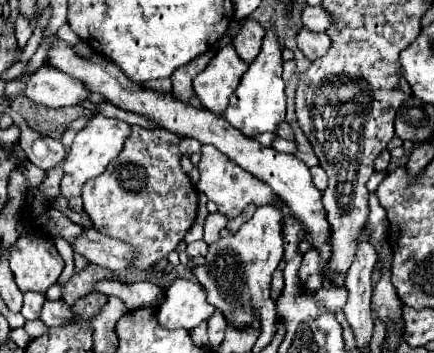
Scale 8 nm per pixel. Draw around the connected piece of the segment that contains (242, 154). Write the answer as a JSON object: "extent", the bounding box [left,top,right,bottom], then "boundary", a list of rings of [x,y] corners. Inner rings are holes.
{"extent":[47,36,331,270],"boundary":[[[53,36],[53,46],[51,46],[47,58],[61,72],[73,74],[75,78],[83,80],[91,92],[103,94],[109,104],[115,104],[115,106],[119,106],[123,110],[129,110],[129,112],[135,112],[135,114],[143,114],[149,120],[153,120],[155,124],[159,124],[161,128],[167,128],[171,132],[179,134],[179,136],[189,136],[189,138],[197,138],[201,144],[211,144],[211,146],[219,148],[225,156],[229,156],[235,164],[239,164],[243,170],[251,172],[255,178],[259,178],[265,184],[269,184],[275,190],[275,194],[291,208],[291,214],[305,224],[307,238],[313,240],[313,246],[321,254],[323,268],[327,270],[327,264],[329,264],[329,258],[331,258],[331,246],[329,246],[331,238],[329,238],[327,214],[323,210],[321,192],[311,182],[309,168],[297,156],[277,152],[277,150],[273,150],[269,146],[259,144],[255,138],[243,138],[243,134],[239,134],[239,130],[235,130],[225,118],[221,118],[217,114],[211,114],[207,108],[193,108],[189,104],[183,104],[183,102],[175,100],[171,94],[161,94],[161,92],[155,92],[155,90],[141,88],[139,84],[131,82],[105,56],[93,54],[93,58],[89,58],[89,60],[87,58],[79,58],[73,52],[71,44],[61,42],[57,36]]]}

